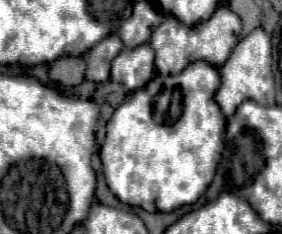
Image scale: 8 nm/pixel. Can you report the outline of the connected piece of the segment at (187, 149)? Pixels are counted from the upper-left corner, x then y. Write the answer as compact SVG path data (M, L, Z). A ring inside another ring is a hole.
M193 62L183 72L175 76L156 75L141 90L135 90L111 116L107 122L107 136L99 150L99 158L103 162L103 176L109 190L129 206L139 206L147 212L171 212L181 206L195 204L207 186L211 184L217 164L221 160L224 148L226 118L223 118L217 102L213 100L215 90L220 86L219 71L207 62ZM163 88L179 88L183 91L183 118L176 124L162 126L152 121L152 99Z

